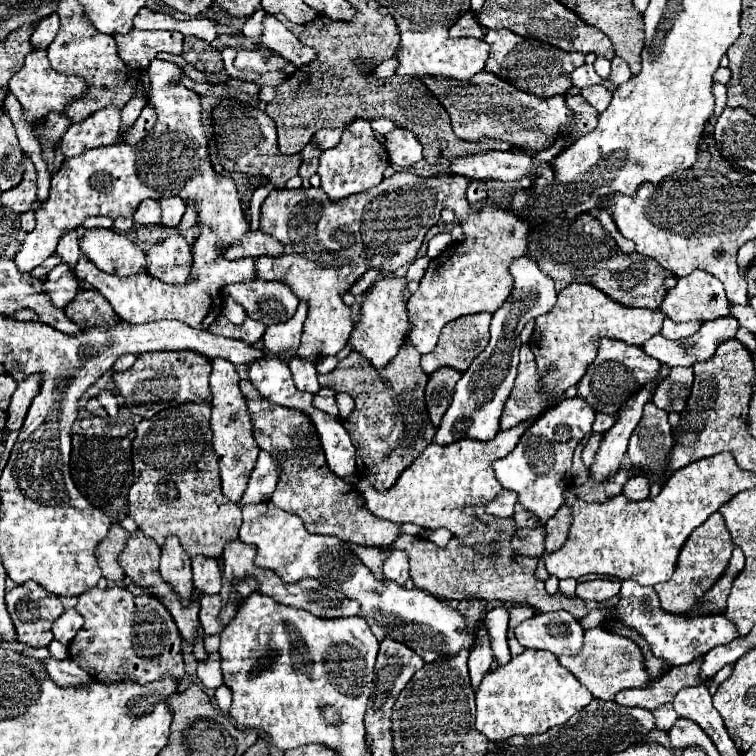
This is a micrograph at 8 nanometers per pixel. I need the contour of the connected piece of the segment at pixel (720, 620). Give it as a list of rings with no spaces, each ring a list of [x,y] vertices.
[[[625,580],[621,586],[621,602],[615,608],[615,618],[629,628],[637,630],[651,646],[653,654],[657,658],[663,658],[671,664],[689,664],[695,658],[705,656],[709,650],[721,644],[729,644],[735,640],[737,628],[731,620],[727,620],[723,614],[719,616],[695,616],[695,618],[683,618],[675,614],[667,614],[659,606],[657,592],[649,586],[639,586],[633,580]]]

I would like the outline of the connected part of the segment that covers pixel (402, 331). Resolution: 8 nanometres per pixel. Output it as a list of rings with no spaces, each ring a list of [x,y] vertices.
[[[427,256],[414,260],[409,266],[407,275],[401,278],[389,270],[379,270],[377,280],[365,292],[365,298],[361,304],[361,320],[355,322],[355,326],[353,326],[349,346],[351,346],[351,350],[365,356],[373,368],[377,368],[377,370],[385,368],[395,358],[395,352],[399,352],[405,336],[409,334],[411,322],[409,322],[409,314],[407,314],[407,300],[403,296],[403,290],[407,288],[410,280],[418,281],[423,277],[430,261]]]

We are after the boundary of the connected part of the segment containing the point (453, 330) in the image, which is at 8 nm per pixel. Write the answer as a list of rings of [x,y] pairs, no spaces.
[[[471,314],[461,316],[449,322],[439,336],[439,342],[433,352],[421,356],[421,368],[427,374],[443,366],[465,372],[471,362],[487,348],[489,344],[489,324],[491,314]]]

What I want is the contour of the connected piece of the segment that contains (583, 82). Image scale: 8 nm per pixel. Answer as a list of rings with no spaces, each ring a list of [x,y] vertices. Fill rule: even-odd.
[[[583,64],[583,66],[579,66],[579,68],[573,72],[571,80],[573,80],[573,86],[577,86],[577,88],[585,88],[585,86],[593,86],[593,84],[601,84],[601,82],[603,82],[603,80],[597,76],[593,64]]]

